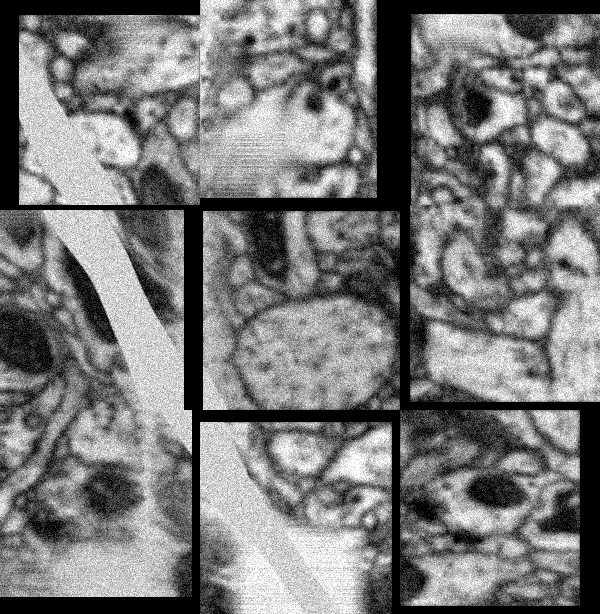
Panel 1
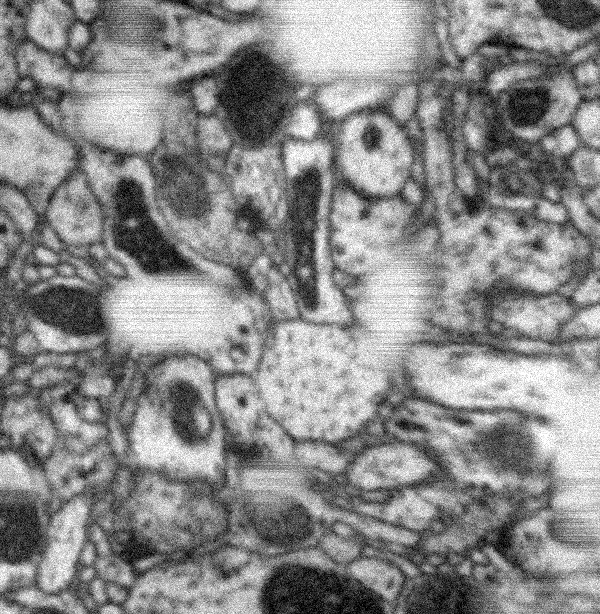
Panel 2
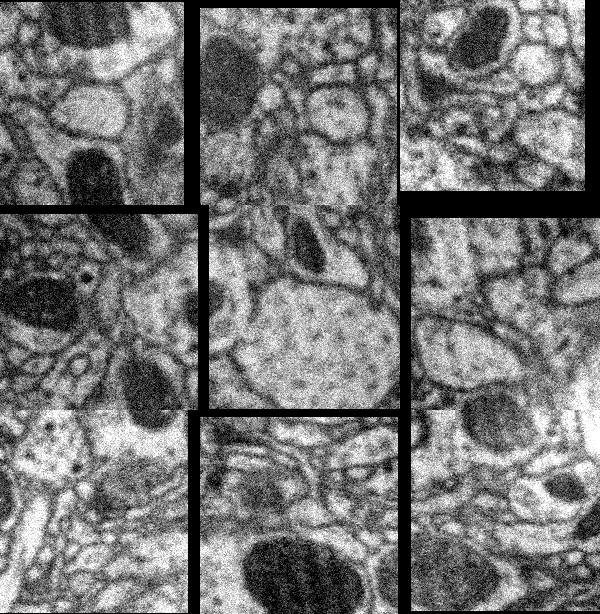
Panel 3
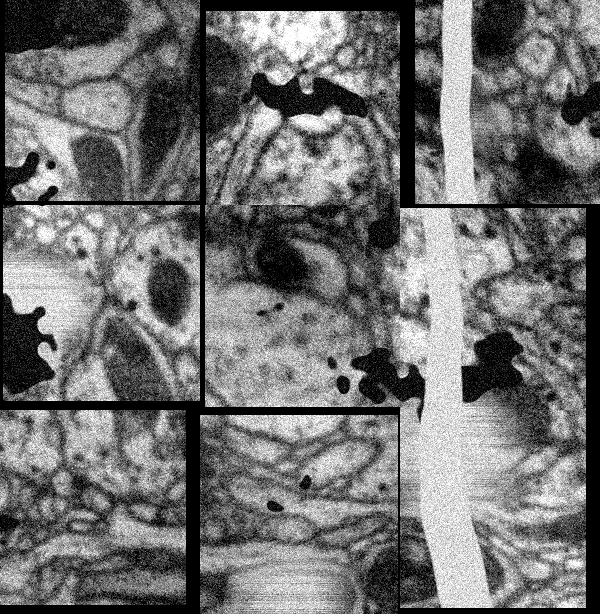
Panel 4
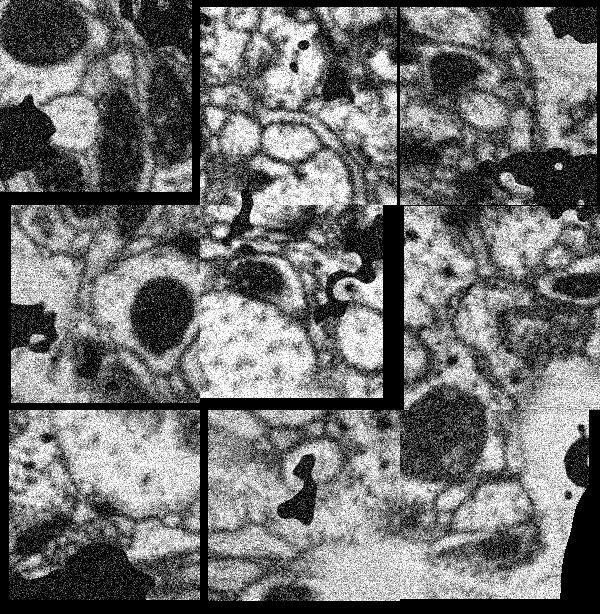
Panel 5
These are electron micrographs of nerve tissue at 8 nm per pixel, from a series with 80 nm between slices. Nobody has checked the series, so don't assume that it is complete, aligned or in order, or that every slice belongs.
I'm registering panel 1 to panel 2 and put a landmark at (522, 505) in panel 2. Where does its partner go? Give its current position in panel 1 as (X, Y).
(451, 471)

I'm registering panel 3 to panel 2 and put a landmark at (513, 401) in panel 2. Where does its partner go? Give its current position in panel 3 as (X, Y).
(495, 382)

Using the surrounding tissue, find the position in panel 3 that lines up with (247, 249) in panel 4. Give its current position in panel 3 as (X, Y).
(287, 249)

